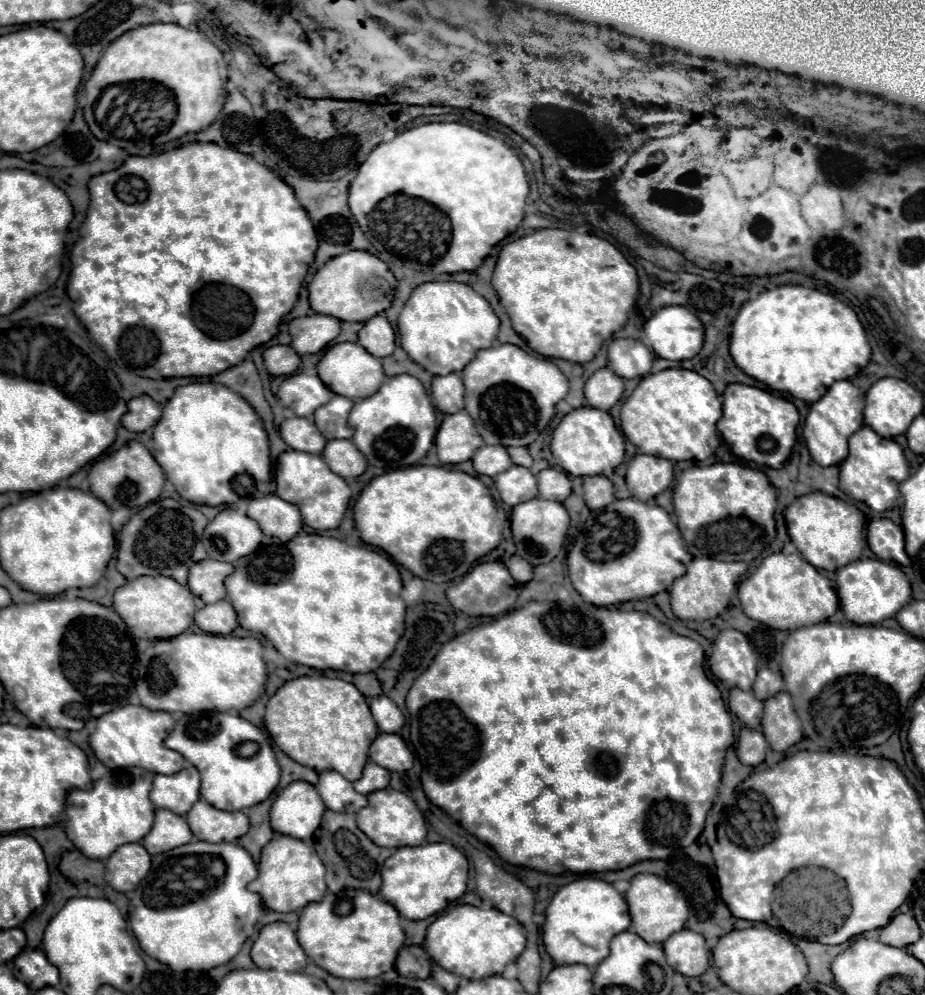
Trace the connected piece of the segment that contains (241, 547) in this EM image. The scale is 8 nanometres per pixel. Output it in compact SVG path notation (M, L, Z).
M222 509L214 521L206 525L202 543L210 559L234 563L258 549L262 537L262 529L256 521L234 509Z

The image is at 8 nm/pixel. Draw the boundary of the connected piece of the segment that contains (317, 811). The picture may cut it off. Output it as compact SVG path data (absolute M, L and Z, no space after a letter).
M294 781L278 793L270 809L270 823L276 833L310 841L326 811L314 785Z

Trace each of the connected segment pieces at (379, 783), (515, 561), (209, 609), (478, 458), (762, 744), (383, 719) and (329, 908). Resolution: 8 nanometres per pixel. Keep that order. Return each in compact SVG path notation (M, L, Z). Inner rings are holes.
M368 761L366 767L364 767L364 775L354 783L354 789L362 795L370 795L374 791L386 789L388 781L390 781L390 771L372 763L372 761Z
M512 555L508 561L506 561L506 567L510 571L510 575L518 581L518 583L528 583L532 579L532 565L518 557L518 555Z
M228 599L204 605L204 609L200 609L194 619L202 631L212 635L230 635L238 627L236 611L232 609Z
M484 445L484 447L480 447L474 453L472 463L474 463L474 469L480 475L488 475L488 477L498 475L512 465L512 461L510 461L510 457L508 457L508 453L502 445Z
M742 727L738 745L736 745L736 755L744 765L760 765L766 757L766 749L768 749L768 743L760 733L760 729Z
M386 695L374 697L370 701L370 711L372 711L372 717L374 717L380 733L398 733L402 729L402 725L404 725L402 711Z
M362 889L348 891L348 897L326 893L322 901L306 905L296 937L310 961L340 979L374 979L394 967L396 955L404 947L396 907Z

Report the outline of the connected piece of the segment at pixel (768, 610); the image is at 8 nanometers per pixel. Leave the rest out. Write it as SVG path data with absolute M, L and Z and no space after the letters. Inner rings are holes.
M798 553L768 555L756 573L740 583L738 597L744 613L750 619L756 619L772 629L798 629L804 625L822 623L838 611L838 595L832 581L818 573Z

